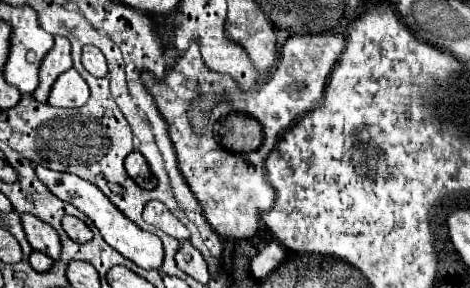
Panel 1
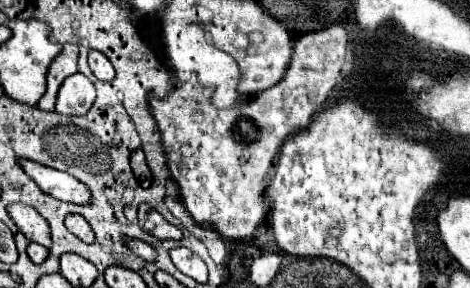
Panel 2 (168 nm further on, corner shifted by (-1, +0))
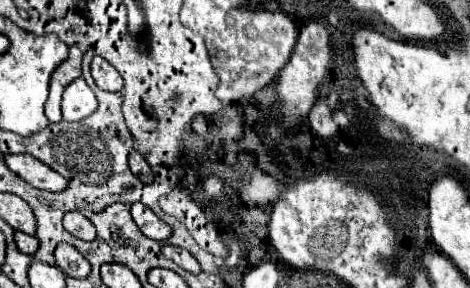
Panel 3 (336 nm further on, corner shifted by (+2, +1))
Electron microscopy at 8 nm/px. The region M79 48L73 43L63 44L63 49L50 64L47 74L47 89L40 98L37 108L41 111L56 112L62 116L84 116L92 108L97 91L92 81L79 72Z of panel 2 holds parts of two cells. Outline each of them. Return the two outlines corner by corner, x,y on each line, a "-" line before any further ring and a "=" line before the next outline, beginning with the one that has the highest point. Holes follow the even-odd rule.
73,43
63,44
63,49
50,64
47,74
47,89
40,98
37,108
41,111
55,112
58,90
64,80
79,72
79,48
=
76,72
62,83
55,103
55,112
62,116
84,116
92,108
97,91
92,81

